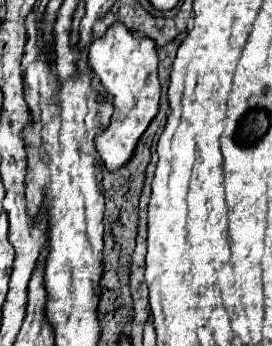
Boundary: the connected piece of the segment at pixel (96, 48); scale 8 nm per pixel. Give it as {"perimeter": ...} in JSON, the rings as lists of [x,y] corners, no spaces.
{"perimeter":[[[113,23],[103,37],[95,39],[89,47],[89,69],[99,77],[103,89],[113,99],[113,115],[109,125],[95,135],[97,151],[107,169],[119,169],[131,155],[133,149],[149,127],[151,119],[159,109],[161,85],[157,79],[157,51],[155,43],[147,37],[139,37],[125,23]]]}

